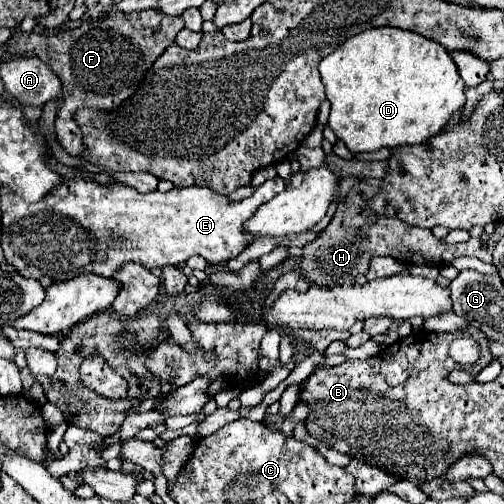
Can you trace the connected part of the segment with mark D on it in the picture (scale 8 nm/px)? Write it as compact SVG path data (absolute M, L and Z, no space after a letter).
M383 26L351 36L319 62L319 72L331 102L329 126L353 154L421 144L441 132L453 112L465 106L465 82L449 52L401 28Z

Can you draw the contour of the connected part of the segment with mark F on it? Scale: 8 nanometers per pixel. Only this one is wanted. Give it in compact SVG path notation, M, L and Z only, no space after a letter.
M97 4L89 8L79 28L61 30L51 36L19 32L7 42L7 50L11 56L31 52L59 76L63 82L63 104L59 106L55 120L57 140L71 156L79 156L83 152L83 134L73 122L75 110L81 106L107 110L127 100L133 86L143 78L143 72L147 72L161 52L175 42L176 35L183 28L184 22L180 16L167 16L159 10L125 14L117 6Z

